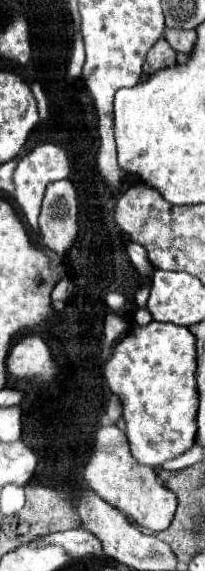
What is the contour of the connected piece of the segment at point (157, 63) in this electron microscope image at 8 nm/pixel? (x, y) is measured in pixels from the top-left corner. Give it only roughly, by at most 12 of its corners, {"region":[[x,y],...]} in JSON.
{"region":[[160,38],[146,56],[148,74],[176,64],[176,52]]}

